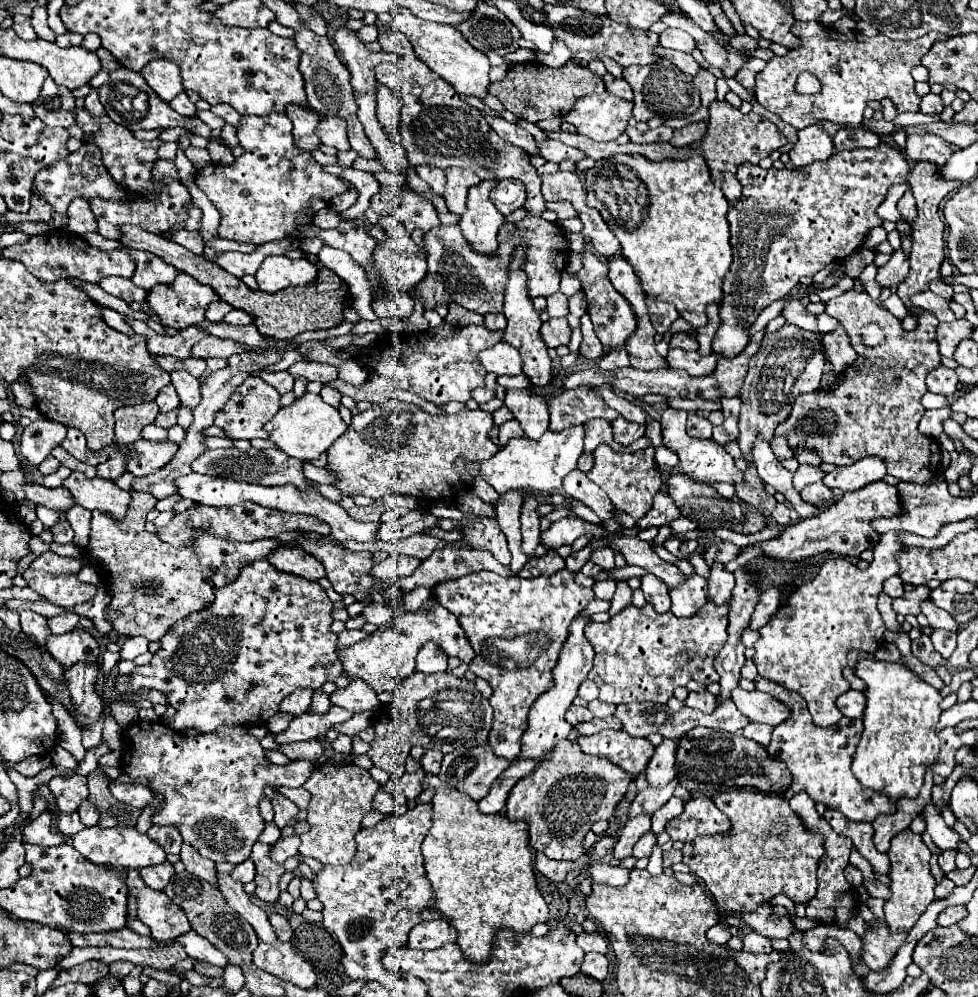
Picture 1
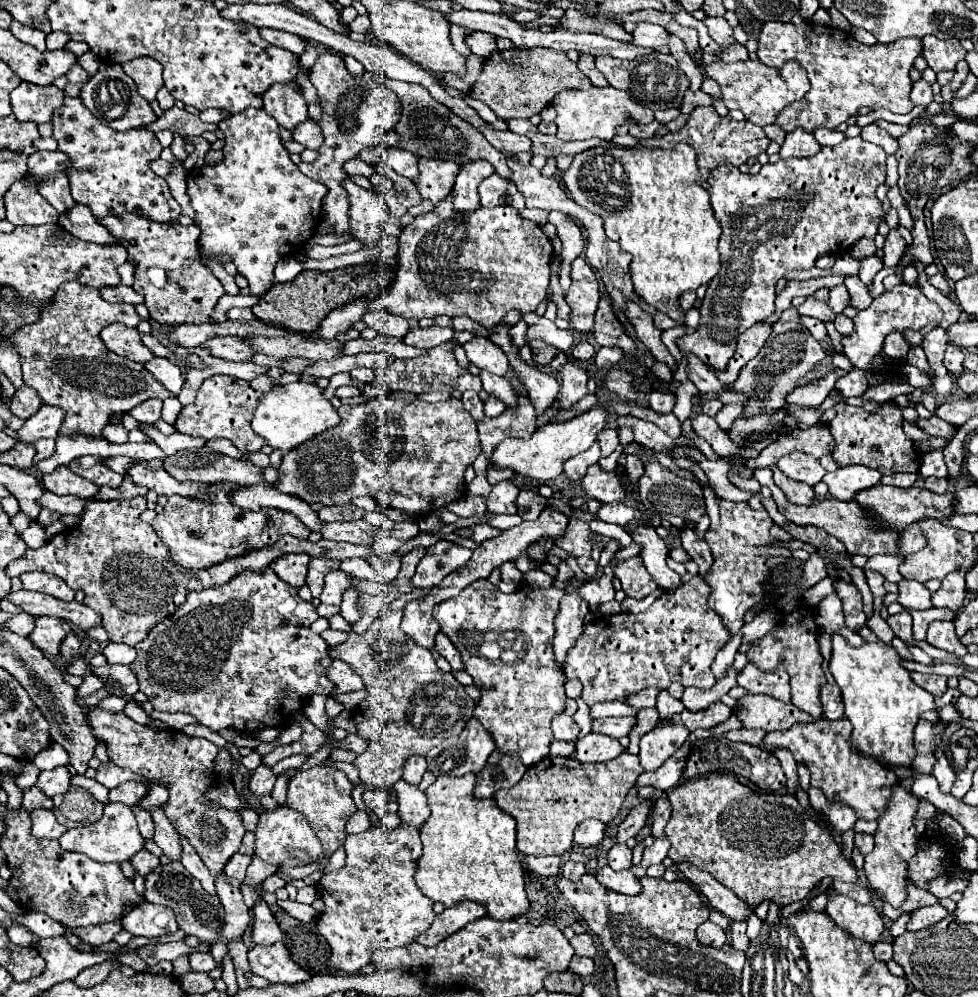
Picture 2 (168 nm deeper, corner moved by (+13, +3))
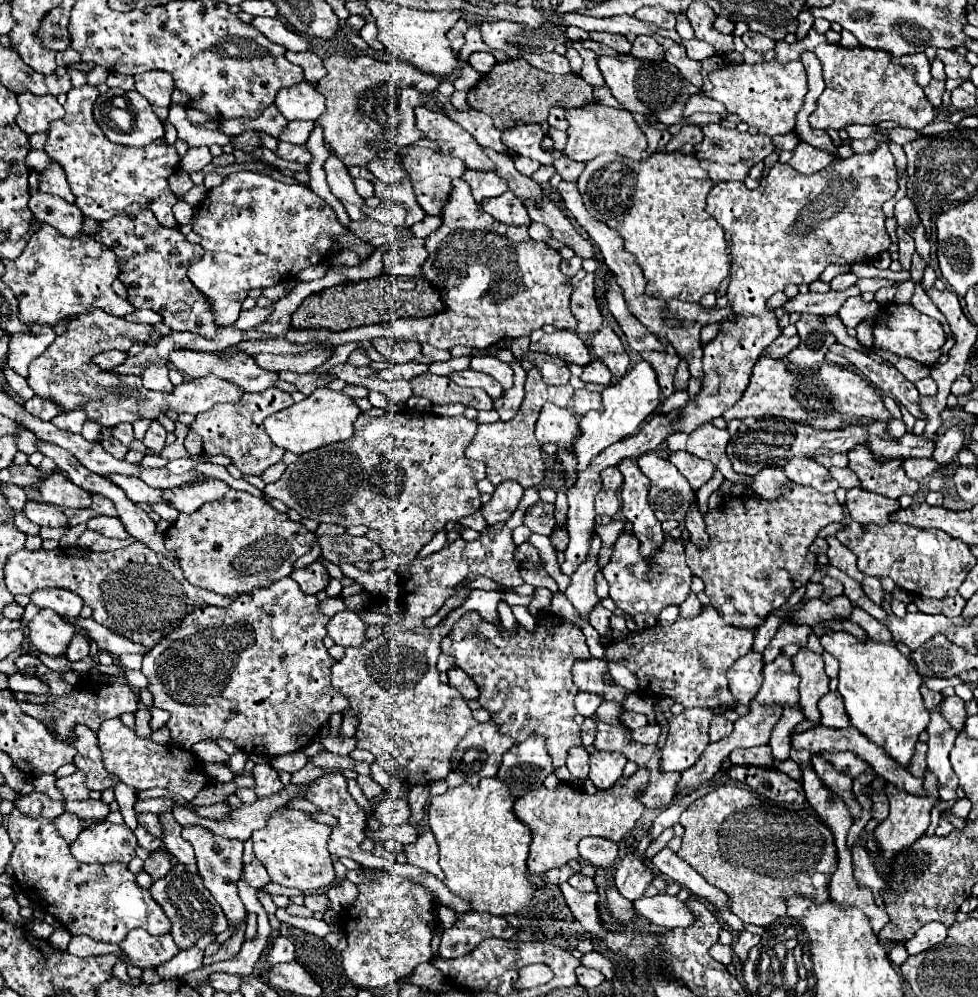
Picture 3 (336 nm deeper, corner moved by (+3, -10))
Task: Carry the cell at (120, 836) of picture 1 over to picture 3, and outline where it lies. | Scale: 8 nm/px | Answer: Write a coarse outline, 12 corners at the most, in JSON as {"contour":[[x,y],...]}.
{"contour":[[108,821],[70,845],[80,863],[128,863],[134,833]]}

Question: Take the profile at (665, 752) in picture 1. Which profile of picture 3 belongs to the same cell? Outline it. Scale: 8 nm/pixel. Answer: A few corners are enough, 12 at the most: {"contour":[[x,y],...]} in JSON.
{"contour":[[710,709],[668,721],[662,771],[684,771],[710,743]]}

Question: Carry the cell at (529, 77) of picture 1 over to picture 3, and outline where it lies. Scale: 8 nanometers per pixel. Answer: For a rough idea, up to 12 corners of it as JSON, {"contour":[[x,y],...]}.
{"contour":[[526,59],[496,63],[468,105],[504,131],[542,123],[552,105],[592,101],[592,87]]}

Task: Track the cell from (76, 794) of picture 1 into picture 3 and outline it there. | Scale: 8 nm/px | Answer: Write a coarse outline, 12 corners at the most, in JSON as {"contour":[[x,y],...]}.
{"contour":[[80,771],[58,779],[56,785],[66,797],[88,799],[90,789],[84,785]]}

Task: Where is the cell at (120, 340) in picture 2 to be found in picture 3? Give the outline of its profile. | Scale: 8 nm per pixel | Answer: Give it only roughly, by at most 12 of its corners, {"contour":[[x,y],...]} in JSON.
{"contour":[[122,351],[98,353],[92,361],[110,371],[126,359]]}

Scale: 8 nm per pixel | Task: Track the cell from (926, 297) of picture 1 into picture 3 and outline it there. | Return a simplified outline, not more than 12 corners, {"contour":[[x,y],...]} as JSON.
{"contour":[[898,303],[874,319],[874,347],[932,367],[942,325]]}

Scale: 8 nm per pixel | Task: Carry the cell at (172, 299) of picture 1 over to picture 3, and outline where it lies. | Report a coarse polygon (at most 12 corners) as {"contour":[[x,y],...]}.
{"contour":[[138,205],[94,239],[116,253],[136,309],[172,331],[214,337],[186,277],[204,255]]}

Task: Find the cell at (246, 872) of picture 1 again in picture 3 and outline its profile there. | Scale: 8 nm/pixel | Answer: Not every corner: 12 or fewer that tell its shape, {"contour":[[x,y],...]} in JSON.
{"contour":[[254,859],[244,865],[244,879],[254,889],[272,879],[264,865]]}

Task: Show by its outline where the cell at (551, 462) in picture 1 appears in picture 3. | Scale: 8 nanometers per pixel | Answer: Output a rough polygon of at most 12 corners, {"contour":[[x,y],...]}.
{"contour":[[648,361],[602,391],[580,421],[576,471],[636,433],[660,405]]}

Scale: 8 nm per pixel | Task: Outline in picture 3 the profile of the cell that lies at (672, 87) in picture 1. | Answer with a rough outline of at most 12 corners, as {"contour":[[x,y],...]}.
{"contour":[[596,59],[630,111],[682,121],[696,89],[666,61]]}

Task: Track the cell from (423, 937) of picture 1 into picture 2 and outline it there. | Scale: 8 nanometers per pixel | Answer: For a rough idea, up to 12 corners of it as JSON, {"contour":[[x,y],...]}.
{"contour":[[462,900],[434,918],[416,942],[434,946],[482,918],[482,904]]}

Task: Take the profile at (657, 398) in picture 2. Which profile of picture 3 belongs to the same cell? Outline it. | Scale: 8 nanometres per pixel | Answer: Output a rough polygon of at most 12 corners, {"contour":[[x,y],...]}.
{"contour":[[668,343],[662,351],[640,353],[658,373],[662,393],[674,393],[672,381],[680,363],[678,353]]}

